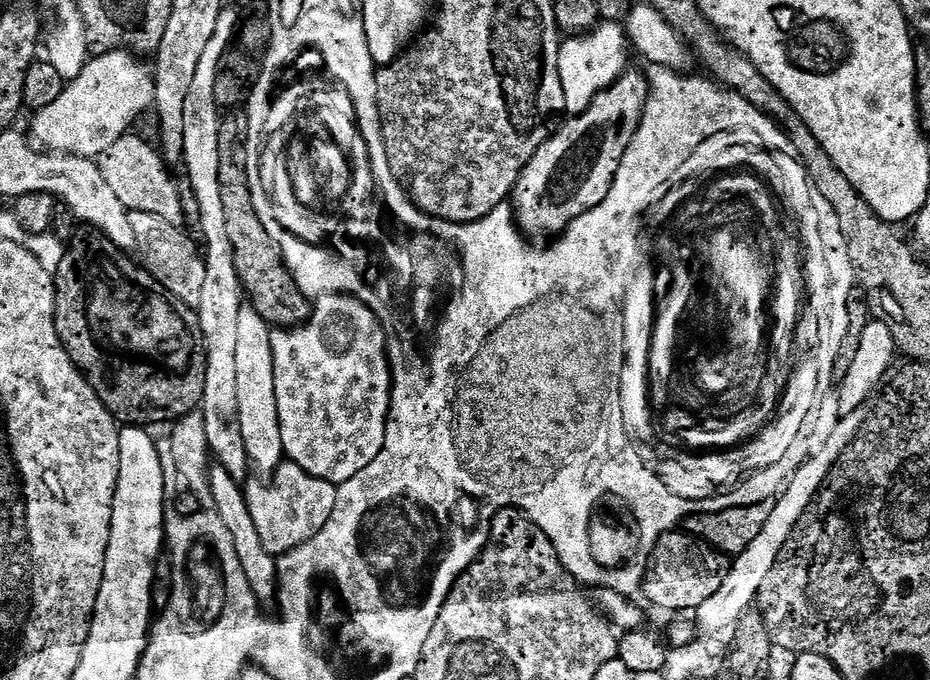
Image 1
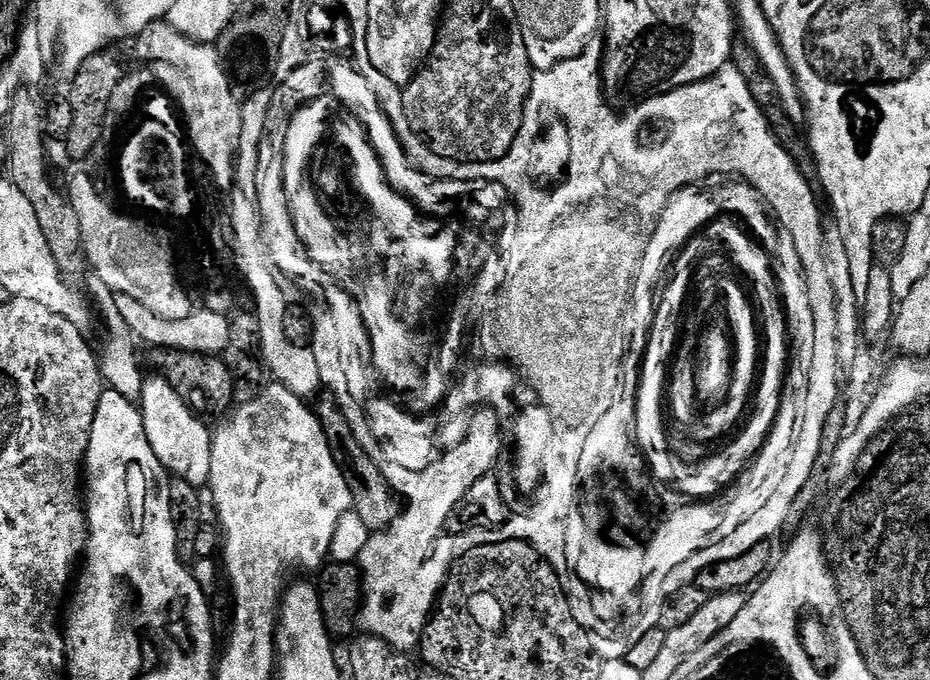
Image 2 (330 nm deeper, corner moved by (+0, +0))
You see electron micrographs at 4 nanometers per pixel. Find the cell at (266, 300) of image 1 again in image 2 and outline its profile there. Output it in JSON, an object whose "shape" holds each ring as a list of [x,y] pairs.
{"shape":[[[329,399],[322,401],[318,406],[315,405],[314,411],[320,417],[320,424],[324,427],[328,445],[334,454],[334,462],[338,462],[338,466],[346,478],[346,486],[350,486],[352,511],[358,514],[358,518],[362,518],[362,522],[366,522],[369,533],[383,532],[400,516],[402,504],[396,501],[396,496],[392,493],[387,478],[384,477],[385,469],[383,467],[380,469],[372,461],[373,453],[365,445],[365,449],[360,445],[360,440],[352,433],[347,418],[340,413],[339,406],[335,404],[337,401]]]}

